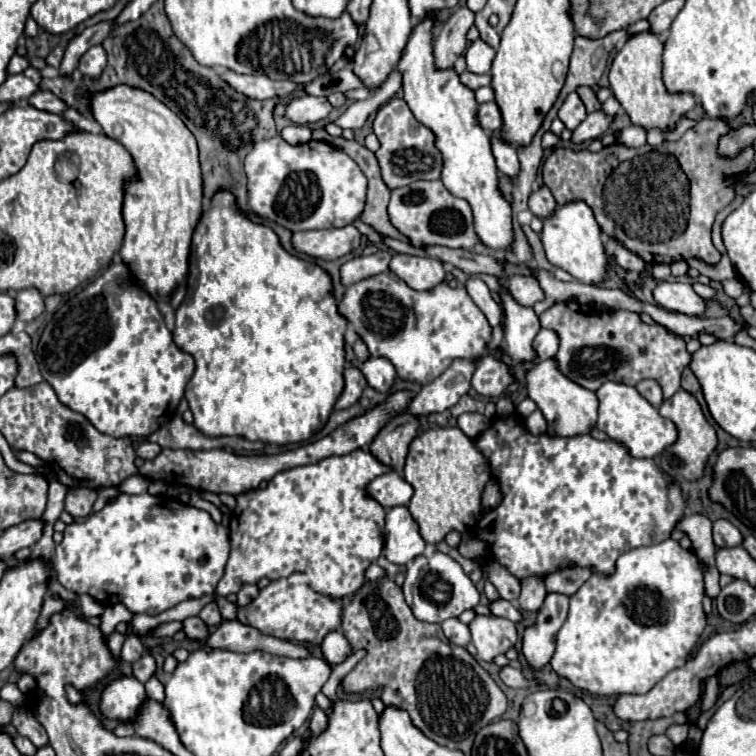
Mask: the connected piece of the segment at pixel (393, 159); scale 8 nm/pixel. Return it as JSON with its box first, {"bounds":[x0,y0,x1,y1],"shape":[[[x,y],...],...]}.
{"bounds":[373,97,443,189],"shape":[[[393,97],[383,107],[379,107],[377,117],[373,121],[373,131],[381,143],[377,151],[379,167],[383,173],[383,181],[389,189],[399,189],[419,179],[441,179],[443,155],[435,147],[435,133],[415,119],[403,99]]]}

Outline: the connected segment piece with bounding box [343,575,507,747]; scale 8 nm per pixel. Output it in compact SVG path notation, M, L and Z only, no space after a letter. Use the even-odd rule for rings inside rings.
M387 575L379 581L367 581L355 595L345 599L343 633L353 651L367 649L367 655L343 679L345 691L361 693L383 687L383 703L407 709L413 723L439 745L455 747L457 741L475 735L507 709L505 693L475 657L465 647L447 641L441 625L419 621L409 609L401 587Z

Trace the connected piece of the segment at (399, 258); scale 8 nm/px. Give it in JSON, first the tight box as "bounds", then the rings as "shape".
{"bounds":[389,253,445,291],"shape":[[[395,253],[389,269],[397,277],[401,277],[411,289],[417,289],[417,291],[433,289],[437,283],[441,283],[445,279],[445,269],[443,269],[441,261],[431,259],[431,257]]]}

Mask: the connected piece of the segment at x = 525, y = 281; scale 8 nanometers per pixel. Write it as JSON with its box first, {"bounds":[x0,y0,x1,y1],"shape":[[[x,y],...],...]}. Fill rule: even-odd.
{"bounds":[505,277,545,307],"shape":[[[509,277],[505,287],[509,295],[523,307],[533,307],[537,301],[545,299],[545,293],[535,277]]]}

